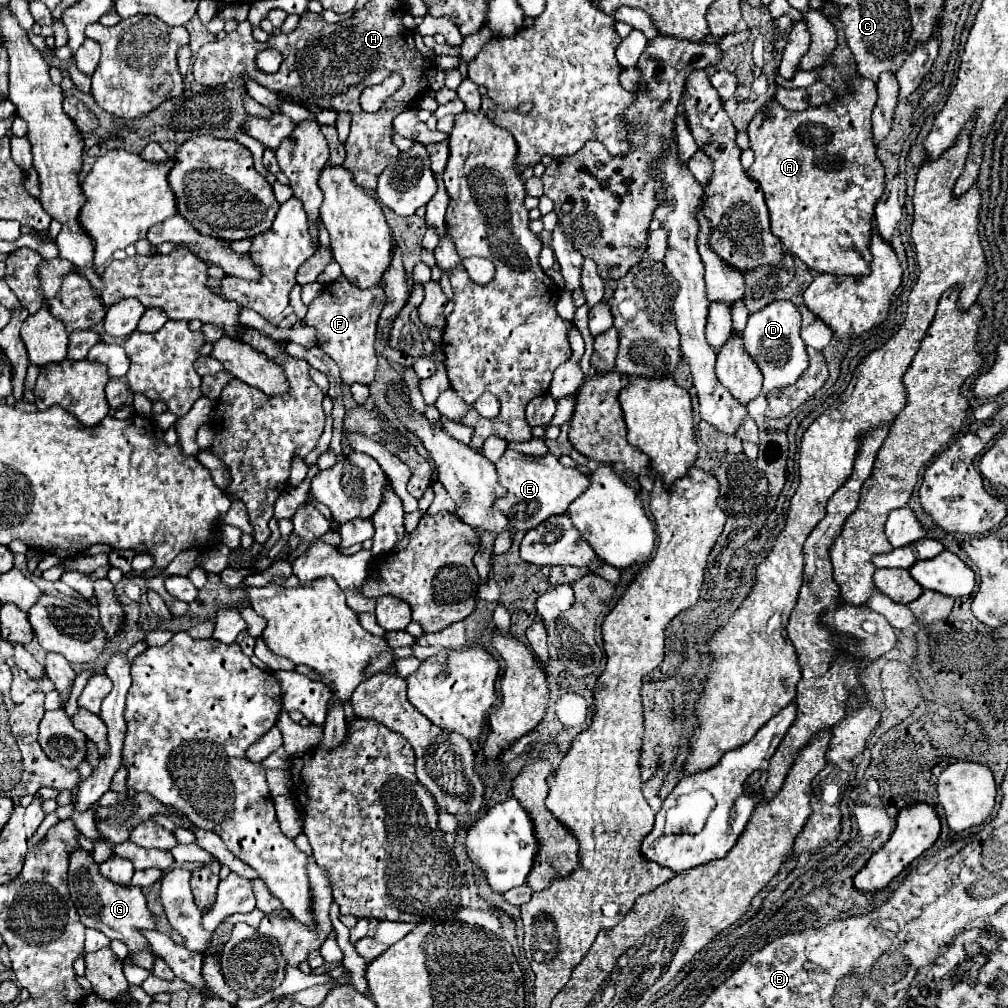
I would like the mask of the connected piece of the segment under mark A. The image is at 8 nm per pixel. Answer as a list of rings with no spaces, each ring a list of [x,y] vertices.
[[[884,71],[880,73],[876,85],[870,79],[858,77],[852,81],[850,89],[852,93],[846,97],[838,97],[832,103],[810,107],[800,113],[788,111],[778,101],[770,99],[748,123],[750,149],[756,155],[752,167],[748,169],[748,175],[764,191],[766,205],[770,211],[772,233],[782,241],[782,245],[792,255],[800,257],[810,269],[818,273],[860,277],[868,273],[868,265],[872,261],[868,249],[872,231],[872,213],[876,201],[884,193],[884,167],[876,159],[874,141],[876,143],[882,141],[890,131],[892,113],[898,101],[898,81],[892,71]]]

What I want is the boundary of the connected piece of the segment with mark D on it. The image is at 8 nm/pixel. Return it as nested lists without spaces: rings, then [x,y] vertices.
[[[772,301],[764,309],[750,313],[742,337],[746,351],[758,363],[764,375],[764,393],[792,385],[808,367],[806,345],[800,337],[800,313],[790,301]]]

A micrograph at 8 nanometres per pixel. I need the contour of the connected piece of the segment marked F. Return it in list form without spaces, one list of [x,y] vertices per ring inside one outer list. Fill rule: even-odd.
[[[342,275],[334,283],[326,285],[320,297],[316,297],[308,305],[304,323],[316,329],[316,339],[318,339],[316,345],[336,361],[344,385],[352,385],[352,383],[370,385],[374,379],[376,361],[378,361],[374,349],[376,323],[380,319],[384,303],[386,303],[386,295],[380,283],[370,289],[360,289]]]

